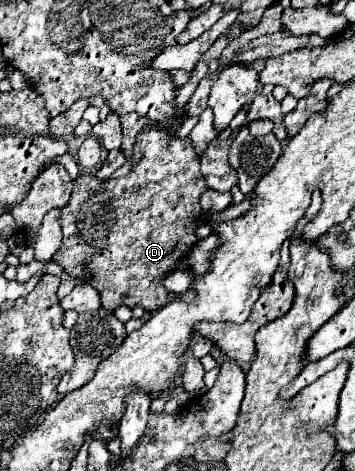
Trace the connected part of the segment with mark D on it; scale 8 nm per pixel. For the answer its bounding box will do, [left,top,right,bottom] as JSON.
[53,126,207,312]

